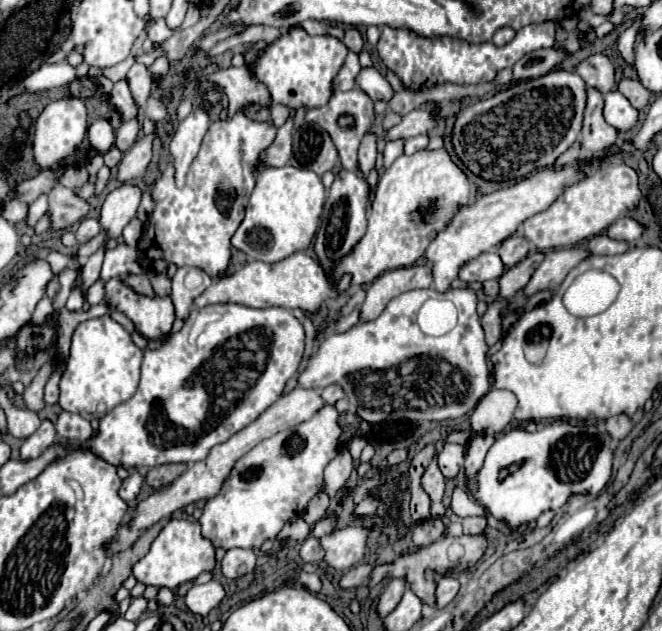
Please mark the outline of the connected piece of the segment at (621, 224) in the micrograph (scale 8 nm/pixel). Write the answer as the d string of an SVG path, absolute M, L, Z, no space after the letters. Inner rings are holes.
M620 217L616 223L612 223L608 227L608 237L612 239L622 239L622 241L638 241L642 237L642 233L646 231L646 225L642 225L640 221L632 219L632 217Z

